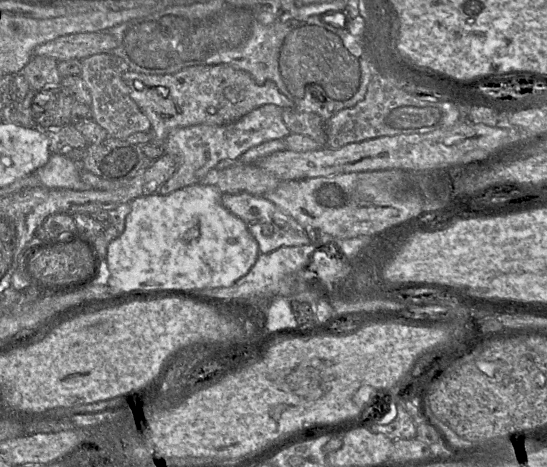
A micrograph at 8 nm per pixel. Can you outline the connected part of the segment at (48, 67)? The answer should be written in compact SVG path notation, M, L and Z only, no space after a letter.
M33 56L21 72L30 88L36 91L60 87L63 79L58 61L47 56Z

